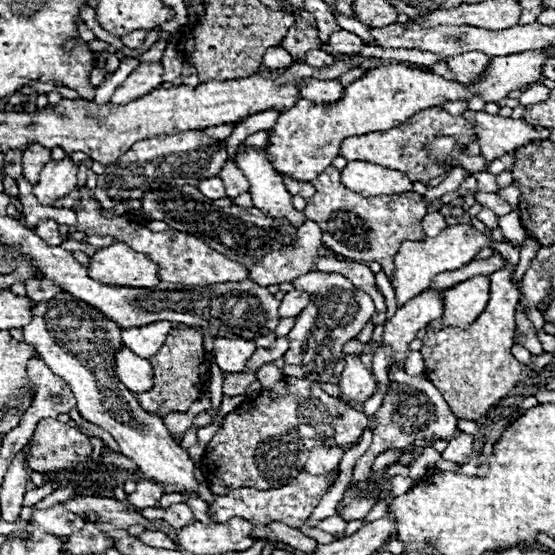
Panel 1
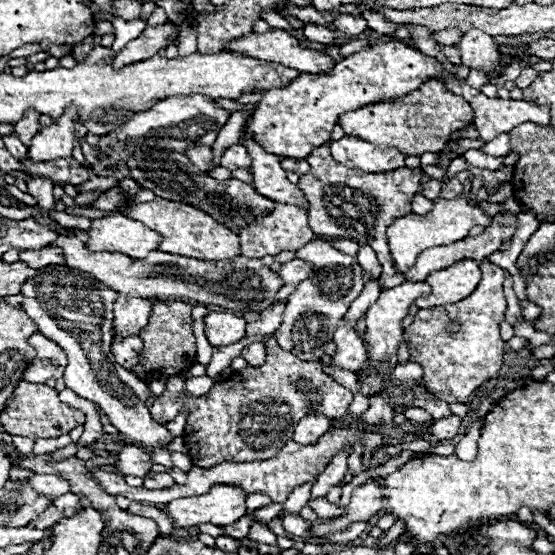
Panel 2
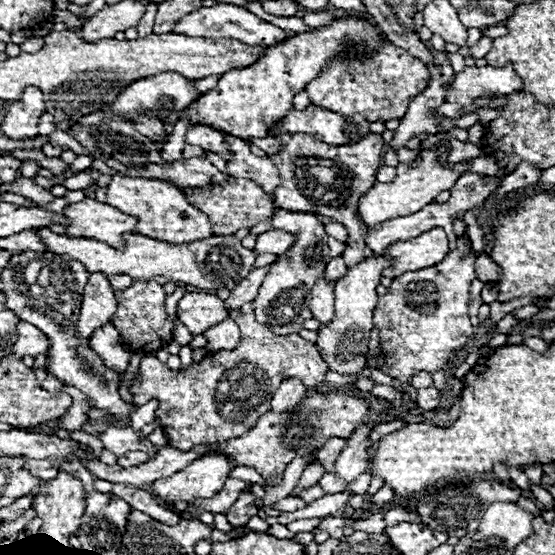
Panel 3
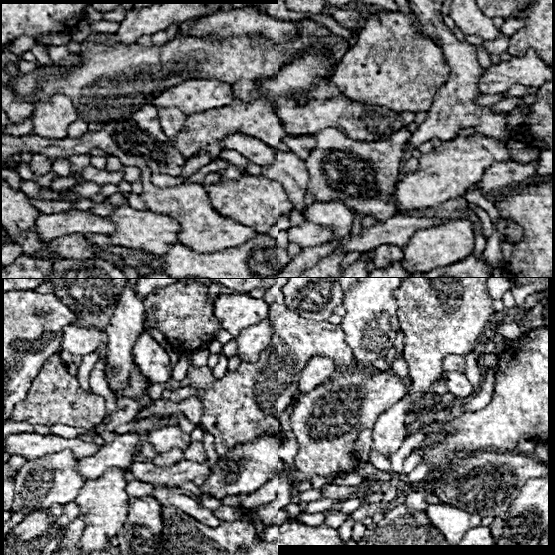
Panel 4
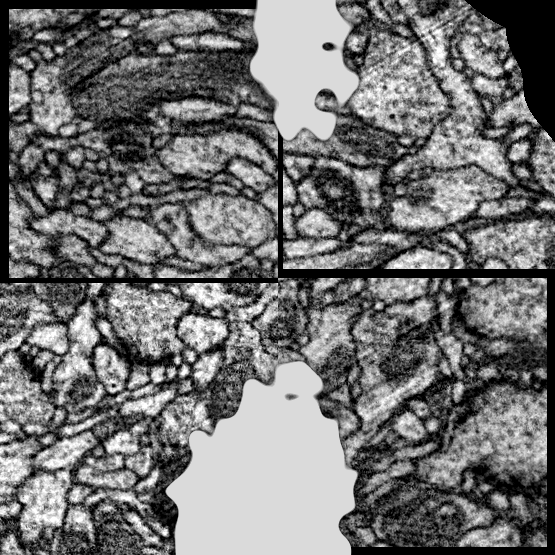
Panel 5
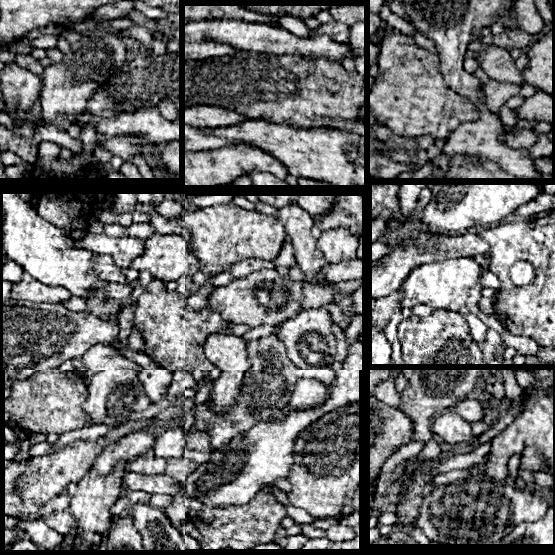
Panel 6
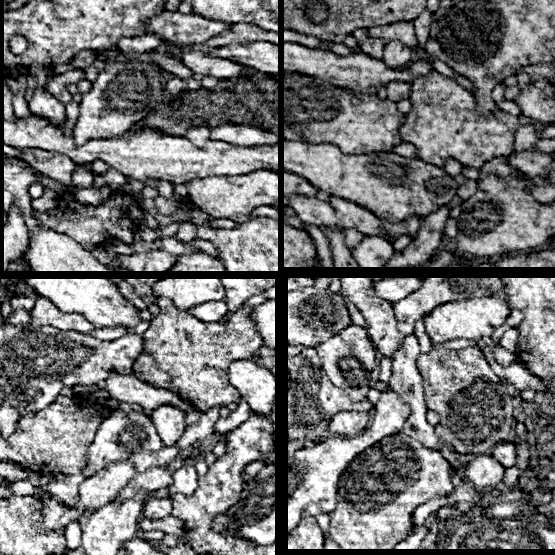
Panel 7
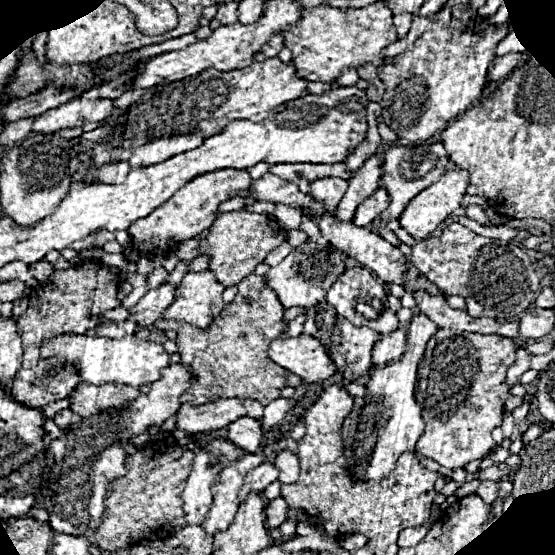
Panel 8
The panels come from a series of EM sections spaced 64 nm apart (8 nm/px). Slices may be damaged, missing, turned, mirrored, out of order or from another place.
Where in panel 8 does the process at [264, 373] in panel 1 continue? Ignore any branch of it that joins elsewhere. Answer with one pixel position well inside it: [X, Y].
[404, 501]

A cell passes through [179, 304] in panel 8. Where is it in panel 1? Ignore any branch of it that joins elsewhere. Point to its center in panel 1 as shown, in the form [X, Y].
[118, 266]

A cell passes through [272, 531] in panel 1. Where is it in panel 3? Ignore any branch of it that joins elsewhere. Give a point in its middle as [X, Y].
[290, 504]

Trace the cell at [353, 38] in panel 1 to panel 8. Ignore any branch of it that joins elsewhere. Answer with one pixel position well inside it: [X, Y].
[251, 10]

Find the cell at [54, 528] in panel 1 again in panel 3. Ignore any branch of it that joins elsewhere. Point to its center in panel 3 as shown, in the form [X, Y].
[44, 470]

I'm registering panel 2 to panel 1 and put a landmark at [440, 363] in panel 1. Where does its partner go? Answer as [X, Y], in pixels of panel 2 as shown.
[427, 341]

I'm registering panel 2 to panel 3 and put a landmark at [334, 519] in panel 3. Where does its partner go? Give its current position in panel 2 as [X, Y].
[353, 547]

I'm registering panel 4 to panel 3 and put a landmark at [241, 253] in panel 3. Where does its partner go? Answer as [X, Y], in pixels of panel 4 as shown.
[274, 254]

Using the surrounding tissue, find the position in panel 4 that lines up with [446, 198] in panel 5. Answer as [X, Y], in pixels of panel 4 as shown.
[459, 167]

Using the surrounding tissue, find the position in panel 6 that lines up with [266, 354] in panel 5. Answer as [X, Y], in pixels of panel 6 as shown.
[291, 368]

